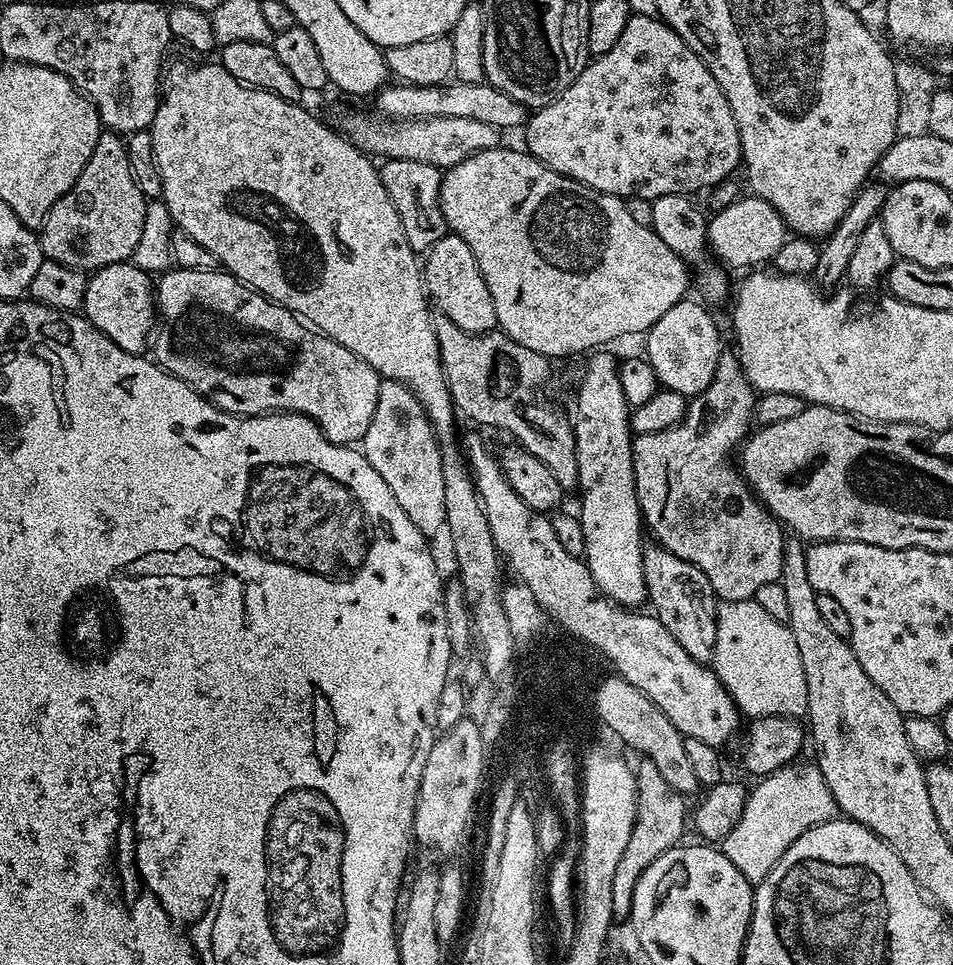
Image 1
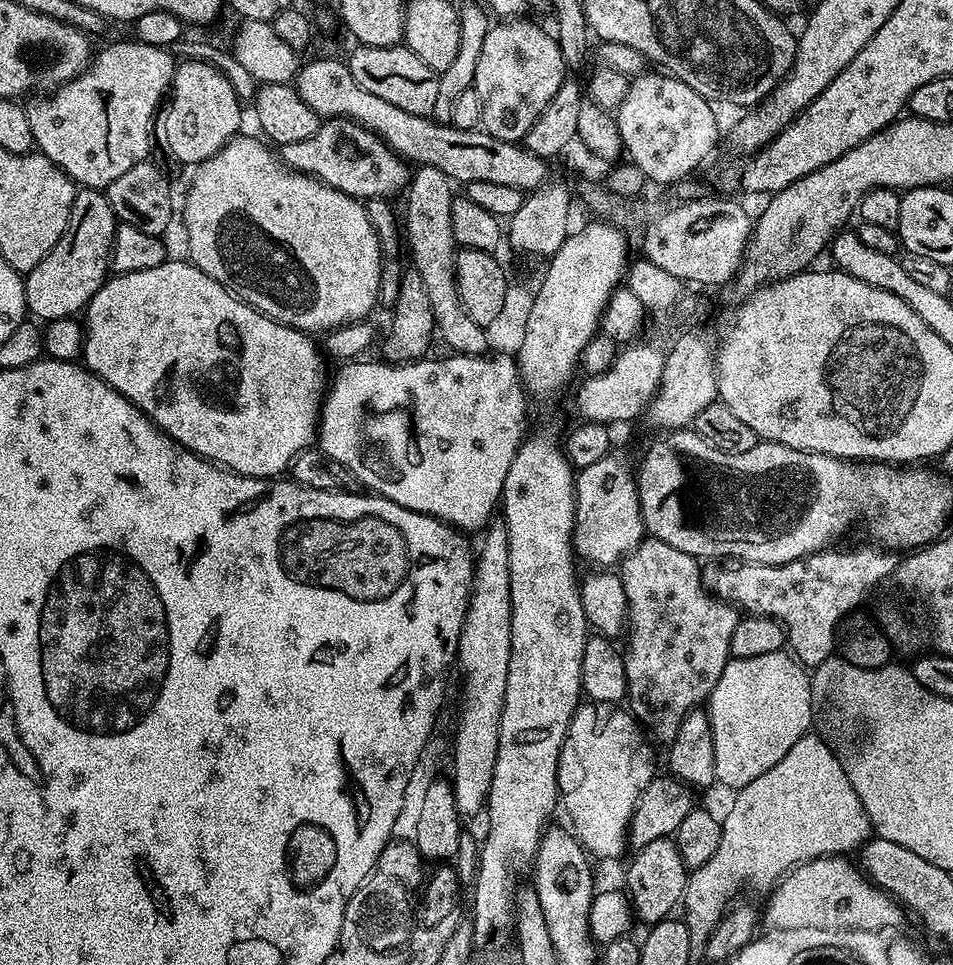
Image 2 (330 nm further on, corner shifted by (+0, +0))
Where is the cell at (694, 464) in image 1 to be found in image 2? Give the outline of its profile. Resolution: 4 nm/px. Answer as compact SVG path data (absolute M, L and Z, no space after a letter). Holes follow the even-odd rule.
M645 538L633 552L624 557L618 568L628 603L628 652L626 648L623 653L628 683L626 704L632 716L656 742L670 742L678 734L682 718L686 718L688 712L703 705L711 696L718 678L722 678L722 670L732 656L730 637L734 635L734 628L742 617L733 605L710 595L702 572L700 576L700 564L697 557L682 550L674 550L674 546L666 546L666 542Z

